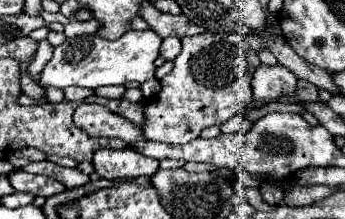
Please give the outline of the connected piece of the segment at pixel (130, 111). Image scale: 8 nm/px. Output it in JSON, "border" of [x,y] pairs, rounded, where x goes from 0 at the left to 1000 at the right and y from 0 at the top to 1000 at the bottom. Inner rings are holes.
{"border":[[[281,443],[281,470],[293,470],[299,489],[310,489],[322,516],[345,534],[386,553],[397,580],[414,580],[420,562],[420,507],[403,470],[380,470],[362,452],[293,452],[293,443]]]}

